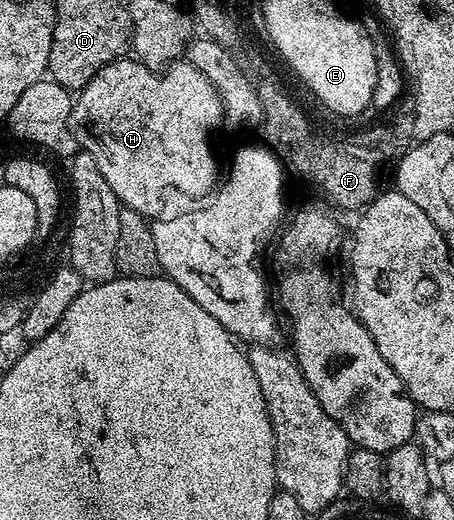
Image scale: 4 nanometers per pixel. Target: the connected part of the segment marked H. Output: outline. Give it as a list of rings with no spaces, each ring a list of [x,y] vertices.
[[[121,58],[102,66],[102,70],[98,70],[98,74],[94,74],[94,78],[90,78],[88,85],[79,89],[75,97],[71,126],[76,144],[97,162],[99,170],[102,170],[103,177],[114,190],[121,205],[138,210],[145,218],[155,217],[159,213],[156,211],[163,206],[164,195],[171,188],[184,196],[207,197],[217,187],[216,160],[212,157],[211,146],[208,145],[214,126],[222,120],[216,110],[212,114],[206,114],[204,110],[202,130],[162,130],[164,122],[176,122],[176,104],[180,104],[182,100],[184,106],[186,94],[190,94],[190,90],[178,92],[174,90],[174,86],[192,86],[198,73],[193,64],[187,62],[173,62],[159,72],[147,68],[135,58]]]

